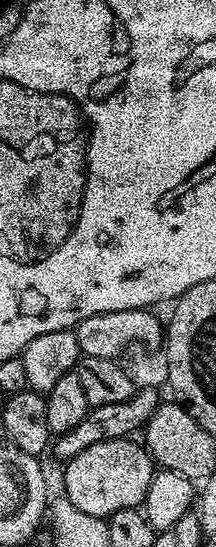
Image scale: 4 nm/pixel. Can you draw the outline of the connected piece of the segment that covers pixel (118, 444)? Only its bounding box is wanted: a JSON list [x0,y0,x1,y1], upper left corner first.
[64,439,155,518]

